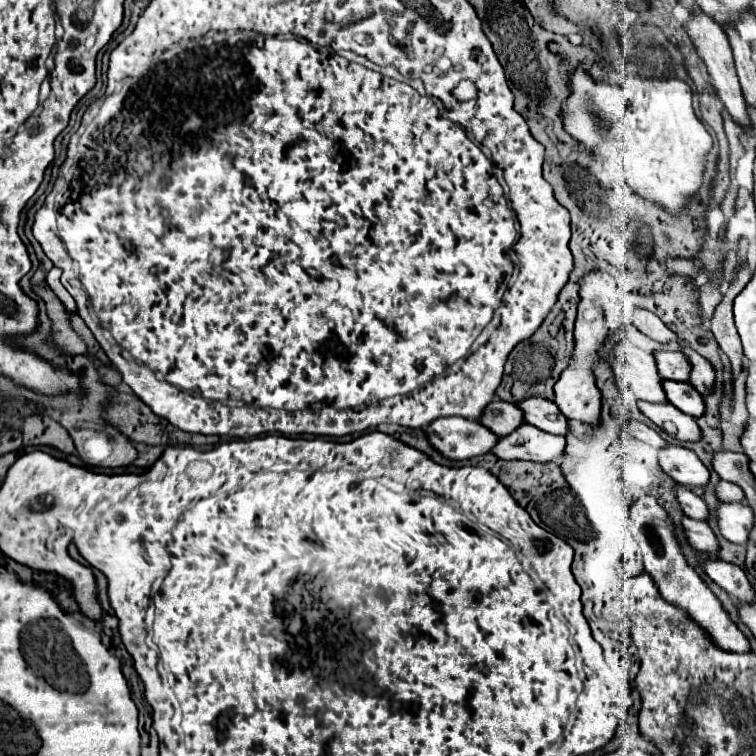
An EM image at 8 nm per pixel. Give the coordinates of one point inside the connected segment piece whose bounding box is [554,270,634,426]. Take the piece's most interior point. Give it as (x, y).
(604, 304)

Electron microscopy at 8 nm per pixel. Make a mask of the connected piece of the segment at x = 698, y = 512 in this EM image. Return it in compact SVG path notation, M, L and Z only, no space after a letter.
M676 484L676 486L674 486L674 496L676 496L678 504L680 504L680 510L682 510L688 518L694 518L694 520L706 520L708 508L706 508L704 500L702 500L700 496L692 494L688 486Z

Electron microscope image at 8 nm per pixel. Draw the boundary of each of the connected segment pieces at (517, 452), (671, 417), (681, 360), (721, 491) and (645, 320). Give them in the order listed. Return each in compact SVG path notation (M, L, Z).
M522 424L514 432L498 438L492 452L502 460L550 462L564 454L564 438Z
M638 400L636 406L646 418L650 418L658 428L662 428L678 442L692 442L702 438L694 418L690 418L688 414L682 414L678 408L670 404L654 404L654 402Z
M654 352L654 360L658 366L658 374L666 380L686 382L690 376L690 364L684 354L680 352Z
M726 480L716 484L714 494L722 502L742 502L744 500L744 492L740 490L740 486L734 486L732 482L726 482Z
M638 308L638 310L634 310L632 322L634 322L634 326L636 326L642 334L650 336L652 340L668 342L668 340L676 338L676 334L670 332L670 328L666 328L664 322L662 322L656 314L652 314L650 310L646 310L646 308Z

